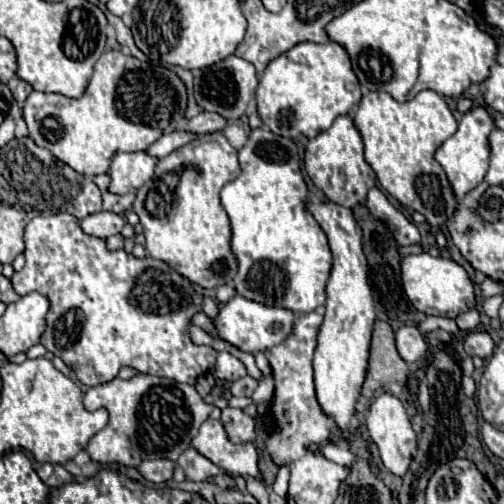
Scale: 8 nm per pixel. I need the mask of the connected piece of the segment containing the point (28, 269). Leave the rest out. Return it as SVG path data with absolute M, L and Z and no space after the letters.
M69 213L29 221L25 229L25 259L25 267L11 279L13 289L17 295L37 291L49 299L51 307L45 317L47 327L41 335L41 345L55 357L61 357L83 385L95 387L109 383L117 377L121 367L133 367L141 373L195 385L197 377L207 373L211 363L215 363L215 349L193 345L187 337L187 325L193 313L201 311L201 295L197 295L193 285L167 263L151 257L135 259L123 249L109 253L105 241L85 235L79 227L79 219Z

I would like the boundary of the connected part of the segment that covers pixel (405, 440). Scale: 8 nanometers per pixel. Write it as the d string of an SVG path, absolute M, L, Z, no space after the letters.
M389 393L377 397L371 407L369 407L369 415L365 419L365 425L367 425L367 431L373 439L373 443L377 445L379 449L379 455L381 455L381 461L383 465L393 473L393 475L399 475L403 477L411 465L411 459L413 459L413 449L417 447L417 435L411 427L411 421L409 421L409 415L405 411L405 407L401 405L401 401L397 397L391 397Z

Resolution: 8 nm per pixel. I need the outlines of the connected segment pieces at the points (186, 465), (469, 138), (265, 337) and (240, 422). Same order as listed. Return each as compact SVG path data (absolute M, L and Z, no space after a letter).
M185 449L179 459L177 465L185 471L187 481L207 481L215 475L221 473L221 469L217 465L213 465L209 459L205 459L203 455L199 455L195 449Z
M473 107L469 113L465 113L459 121L459 129L455 135L451 135L435 153L437 163L445 169L447 179L451 183L453 195L457 199L461 199L463 195L467 195L471 189L475 189L479 185L479 181L483 181L487 169L489 169L489 133L493 129L493 119L489 117L485 107Z
M235 295L227 303L219 305L219 313L217 313L217 317L211 319L211 323L213 323L219 339L239 347L245 353L257 353L257 351L265 351L265 349L275 347L281 341L285 341L293 327L293 319L295 319L295 315L291 311L277 309L277 307L265 307L265 305L245 299L241 295Z
M225 407L221 411L221 423L223 423L225 433L231 439L231 443L247 443L247 441L255 439L255 429L253 429L255 421L241 409Z

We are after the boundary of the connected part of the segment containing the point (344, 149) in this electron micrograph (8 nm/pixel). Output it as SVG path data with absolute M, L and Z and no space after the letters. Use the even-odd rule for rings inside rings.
M347 115L337 117L327 131L319 133L315 139L307 143L303 163L315 187L321 189L327 195L327 199L331 199L333 203L349 209L353 209L355 205L363 205L367 201L369 189L377 187L377 177L363 159L361 135L353 125L353 119Z

